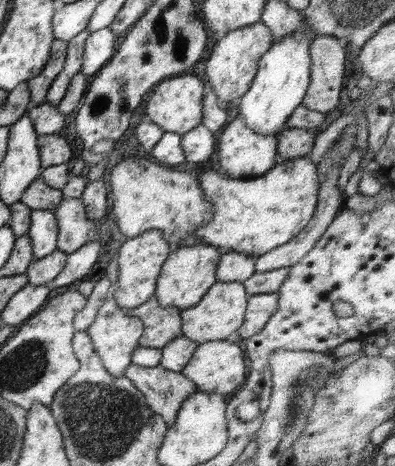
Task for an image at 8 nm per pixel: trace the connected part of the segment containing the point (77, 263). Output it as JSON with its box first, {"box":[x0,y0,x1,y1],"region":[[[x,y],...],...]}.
{"box":[48,241,99,288],"region":[[[98,241],[86,242],[77,252],[68,256],[65,268],[52,280],[48,285],[50,288],[61,288],[61,286],[69,286],[77,280],[84,280],[86,274],[92,269],[92,266],[99,260]]]}

